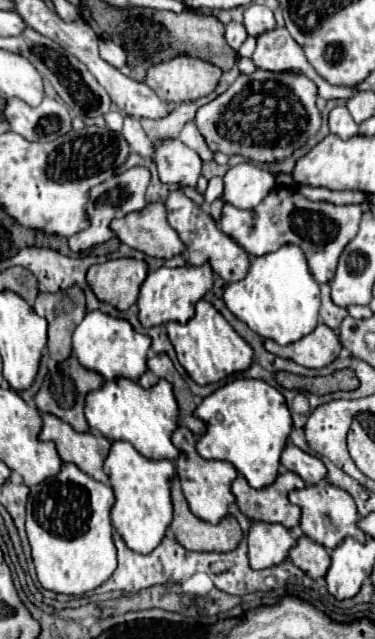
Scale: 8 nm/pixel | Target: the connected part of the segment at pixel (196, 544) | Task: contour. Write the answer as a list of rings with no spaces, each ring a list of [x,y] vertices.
[[[175,477],[171,485],[173,497],[173,523],[171,531],[177,541],[189,551],[233,551],[243,539],[243,531],[233,515],[227,515],[221,523],[211,525],[207,521],[197,519],[181,493],[181,483]]]

